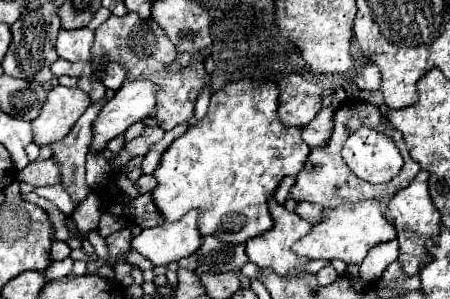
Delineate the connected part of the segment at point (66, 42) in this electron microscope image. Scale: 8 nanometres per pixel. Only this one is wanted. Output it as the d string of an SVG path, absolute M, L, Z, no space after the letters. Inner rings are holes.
M88 27L76 31L62 29L56 39L56 51L58 57L66 61L88 61L92 43L94 43L94 33Z

